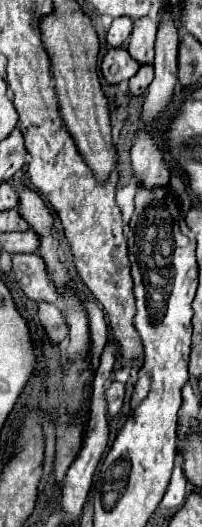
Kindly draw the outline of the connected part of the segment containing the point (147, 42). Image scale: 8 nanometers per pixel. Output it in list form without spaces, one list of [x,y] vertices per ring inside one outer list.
[[[142,17],[140,21],[134,23],[132,37],[128,41],[128,53],[140,65],[152,65],[154,63],[156,31],[158,31],[158,27],[150,17]]]

